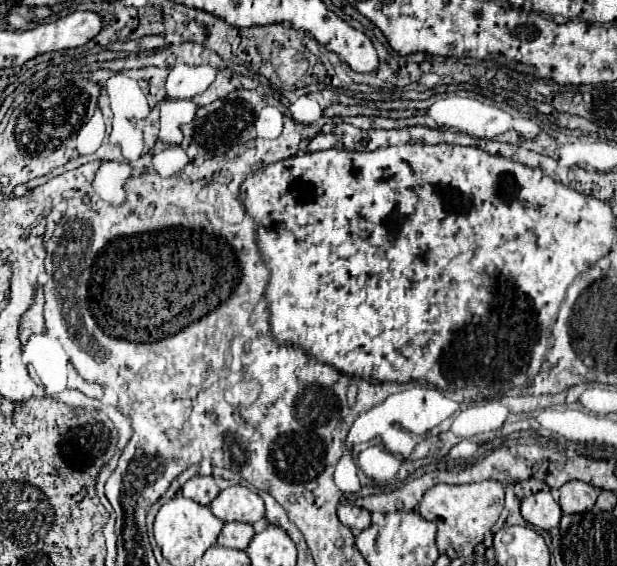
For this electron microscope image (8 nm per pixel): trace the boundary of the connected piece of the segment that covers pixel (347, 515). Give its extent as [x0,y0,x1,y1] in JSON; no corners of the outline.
[338,501,372,531]

